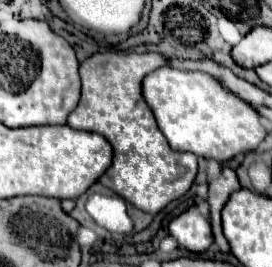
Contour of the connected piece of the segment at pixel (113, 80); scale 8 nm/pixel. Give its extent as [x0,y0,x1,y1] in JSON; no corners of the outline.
[68,51,196,215]

